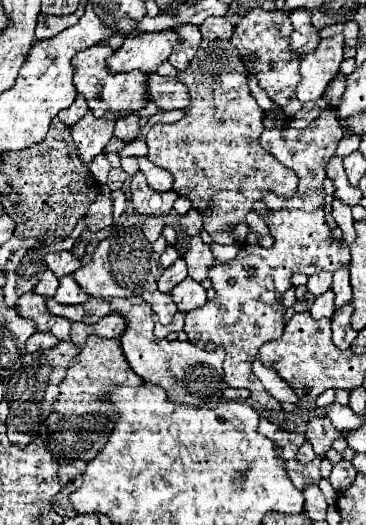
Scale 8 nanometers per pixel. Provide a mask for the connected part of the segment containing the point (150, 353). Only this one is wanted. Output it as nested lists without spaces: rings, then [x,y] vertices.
[[[120,298],[112,300],[112,310],[118,310],[128,320],[128,328],[122,334],[122,348],[128,358],[130,368],[150,384],[162,386],[172,398],[172,402],[188,404],[188,406],[202,406],[208,402],[220,402],[224,398],[224,390],[228,384],[224,382],[222,362],[224,362],[224,348],[216,348],[214,352],[200,350],[192,342],[168,342],[166,338],[156,338],[152,334],[154,322],[150,318],[150,306],[140,298]]]

